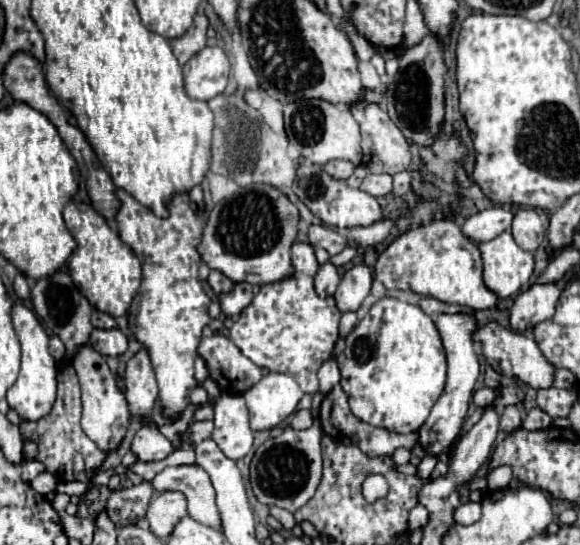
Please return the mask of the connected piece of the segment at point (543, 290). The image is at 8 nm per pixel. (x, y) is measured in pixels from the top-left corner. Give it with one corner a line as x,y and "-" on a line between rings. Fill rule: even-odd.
530,285
524,293
520,293
510,311
510,327
514,331
530,331
538,323
550,319
554,315
554,307
558,305
560,289
558,285

